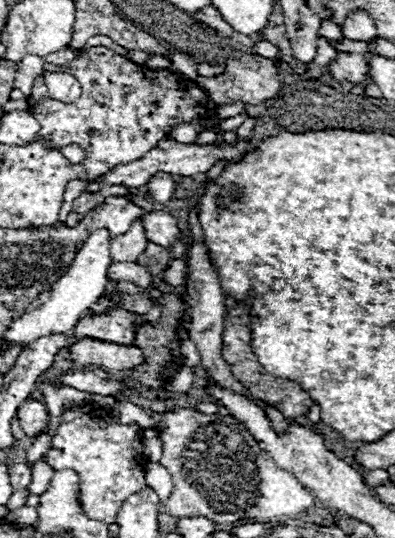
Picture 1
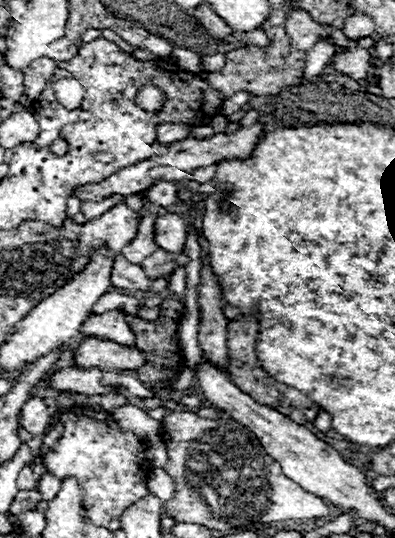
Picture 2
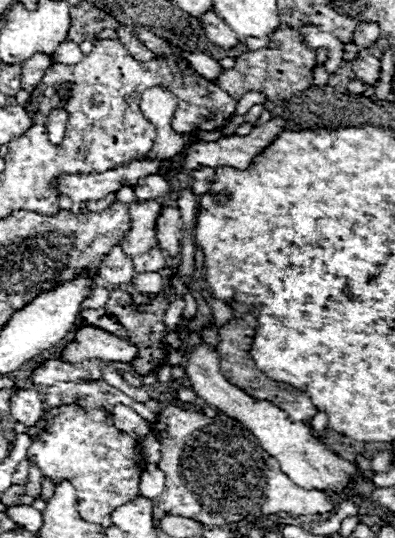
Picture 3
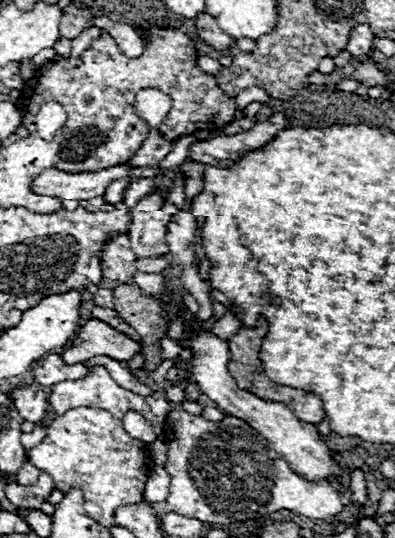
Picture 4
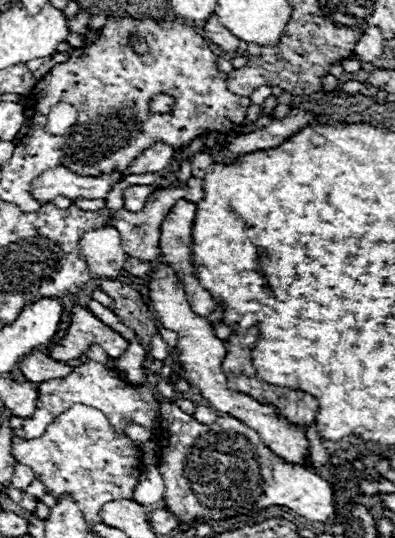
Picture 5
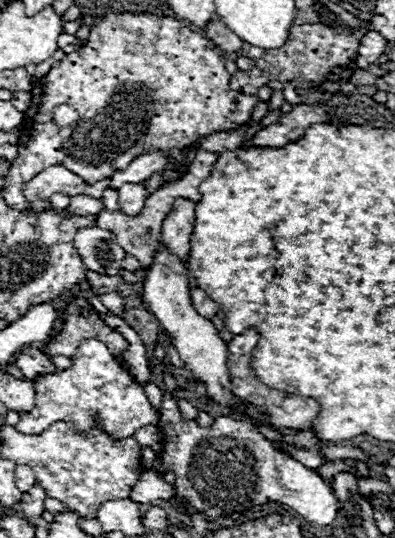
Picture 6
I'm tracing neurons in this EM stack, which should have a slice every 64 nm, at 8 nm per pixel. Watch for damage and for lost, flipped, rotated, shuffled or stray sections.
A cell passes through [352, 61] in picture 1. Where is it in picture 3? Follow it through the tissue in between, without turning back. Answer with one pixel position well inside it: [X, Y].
[367, 68]

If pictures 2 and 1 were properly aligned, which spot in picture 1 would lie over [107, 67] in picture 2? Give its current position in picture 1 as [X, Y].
[112, 71]

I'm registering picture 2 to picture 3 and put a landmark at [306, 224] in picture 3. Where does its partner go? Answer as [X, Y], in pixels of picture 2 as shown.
[301, 220]

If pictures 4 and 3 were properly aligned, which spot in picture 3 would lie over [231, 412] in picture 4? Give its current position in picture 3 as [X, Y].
[223, 411]

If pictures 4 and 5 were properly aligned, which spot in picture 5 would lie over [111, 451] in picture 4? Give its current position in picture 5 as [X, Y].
[103, 450]

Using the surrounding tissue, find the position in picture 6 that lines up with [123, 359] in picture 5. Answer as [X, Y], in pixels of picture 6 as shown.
[123, 359]

